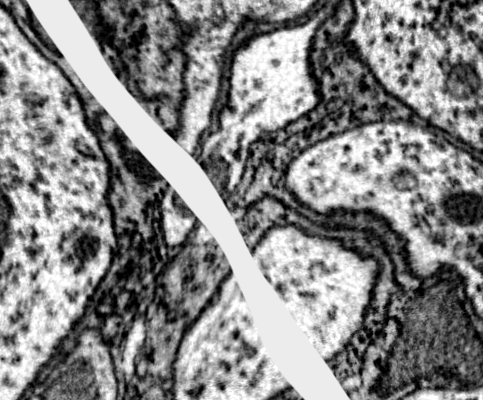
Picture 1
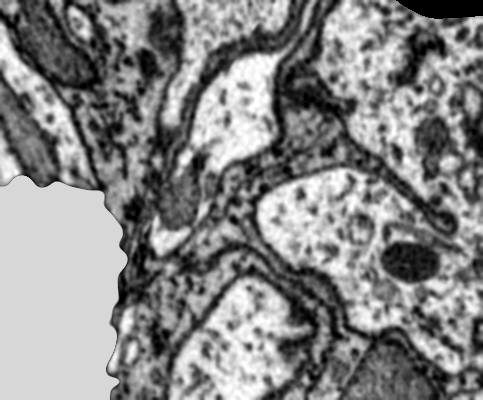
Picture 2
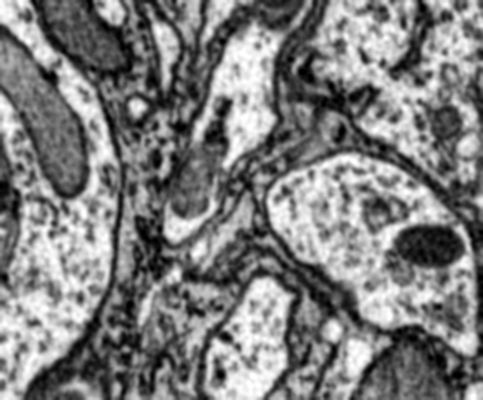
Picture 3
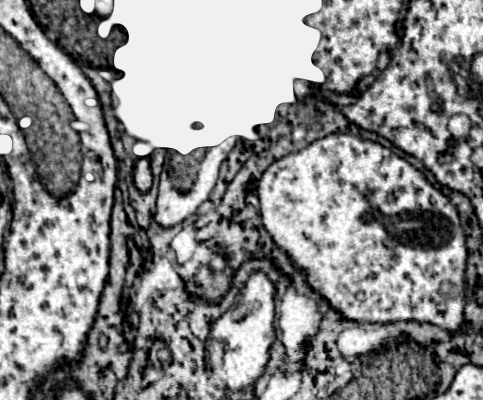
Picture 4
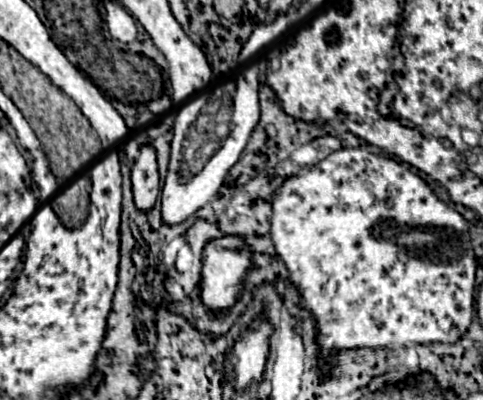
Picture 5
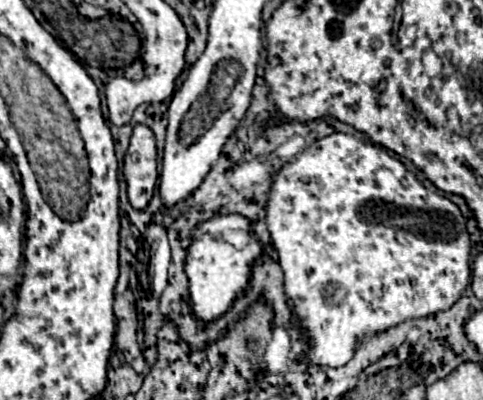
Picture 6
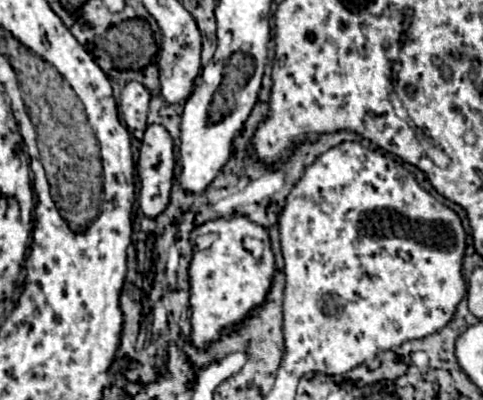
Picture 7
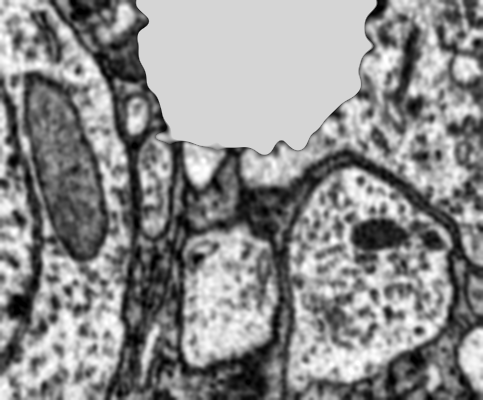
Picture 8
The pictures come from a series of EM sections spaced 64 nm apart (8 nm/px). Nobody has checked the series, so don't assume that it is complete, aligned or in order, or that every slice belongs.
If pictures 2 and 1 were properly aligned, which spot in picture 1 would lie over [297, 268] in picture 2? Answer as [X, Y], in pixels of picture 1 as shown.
[332, 226]

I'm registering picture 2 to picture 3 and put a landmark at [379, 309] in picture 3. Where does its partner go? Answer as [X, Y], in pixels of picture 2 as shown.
[361, 324]

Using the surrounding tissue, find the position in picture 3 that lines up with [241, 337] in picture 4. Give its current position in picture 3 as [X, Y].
[247, 351]

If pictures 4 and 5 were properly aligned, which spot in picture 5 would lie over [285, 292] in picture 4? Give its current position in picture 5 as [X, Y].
[291, 305]

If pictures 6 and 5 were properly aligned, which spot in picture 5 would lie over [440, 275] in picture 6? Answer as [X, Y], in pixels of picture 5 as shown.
[442, 303]

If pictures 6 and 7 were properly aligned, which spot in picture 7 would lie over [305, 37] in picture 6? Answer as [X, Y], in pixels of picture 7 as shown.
[314, 32]

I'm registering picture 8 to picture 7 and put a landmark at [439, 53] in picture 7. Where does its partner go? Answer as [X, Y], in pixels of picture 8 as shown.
[447, 66]

